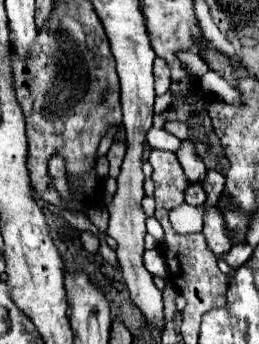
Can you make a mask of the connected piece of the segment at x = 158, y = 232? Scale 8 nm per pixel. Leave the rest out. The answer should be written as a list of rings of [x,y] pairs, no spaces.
[[[155,217],[146,219],[147,233],[151,234],[159,243],[164,241],[164,230]]]

